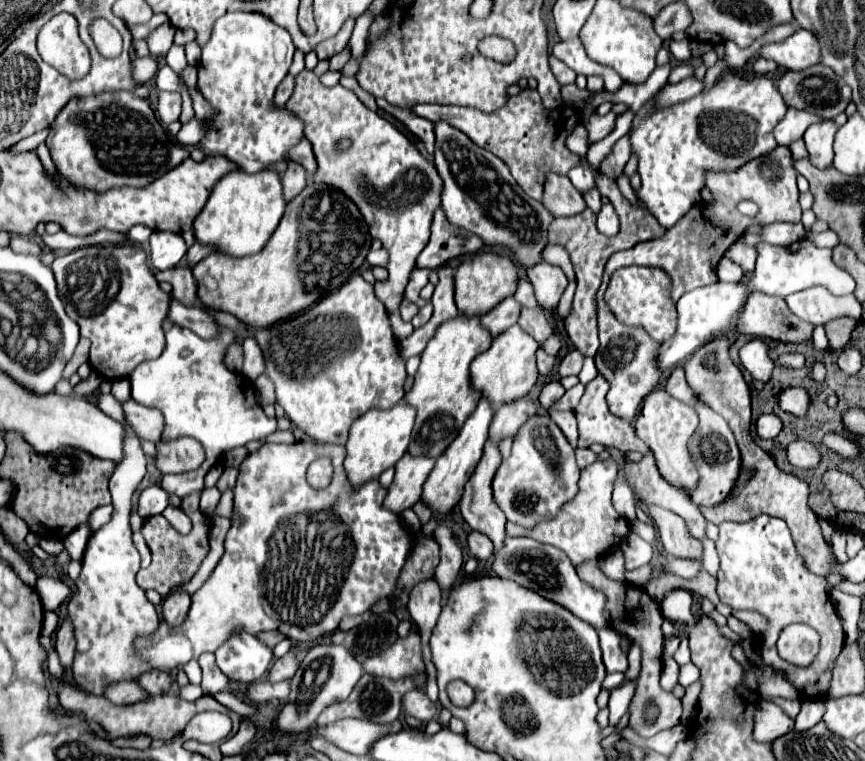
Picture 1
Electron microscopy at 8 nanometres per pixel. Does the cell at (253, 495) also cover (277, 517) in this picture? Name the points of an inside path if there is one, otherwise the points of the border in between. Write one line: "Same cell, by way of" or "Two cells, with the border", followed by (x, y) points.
Same cell, by way of (275, 516)

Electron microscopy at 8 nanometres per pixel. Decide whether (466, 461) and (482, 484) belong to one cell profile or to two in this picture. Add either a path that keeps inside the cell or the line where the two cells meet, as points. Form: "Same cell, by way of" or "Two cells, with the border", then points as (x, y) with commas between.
Two cells, with the border (458, 507), (464, 494), (466, 483), (474, 474), (482, 458), (487, 441)

